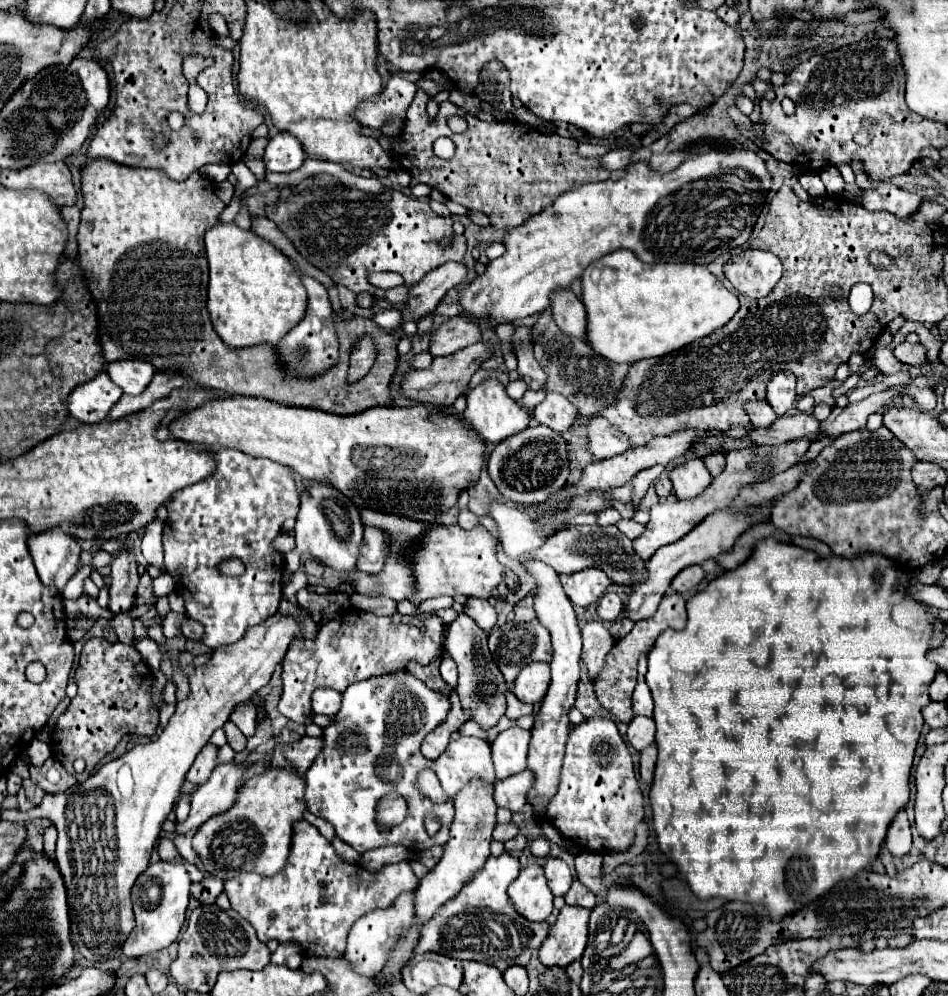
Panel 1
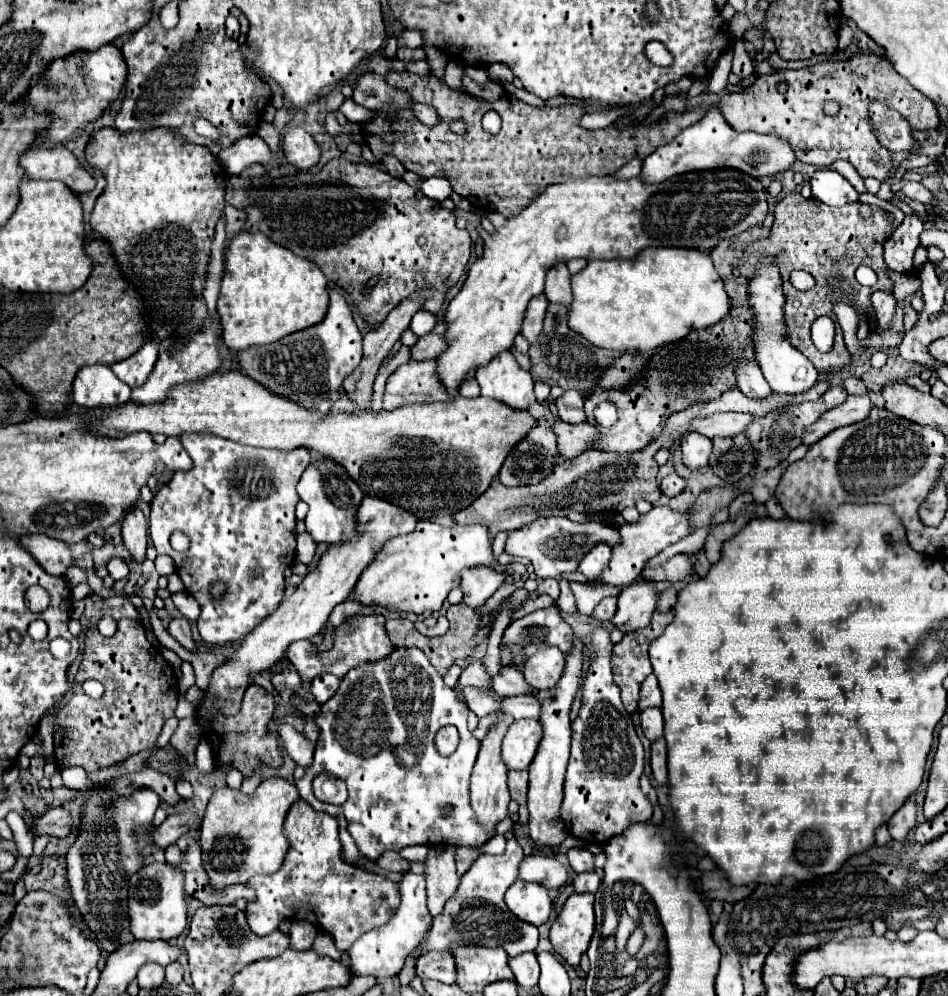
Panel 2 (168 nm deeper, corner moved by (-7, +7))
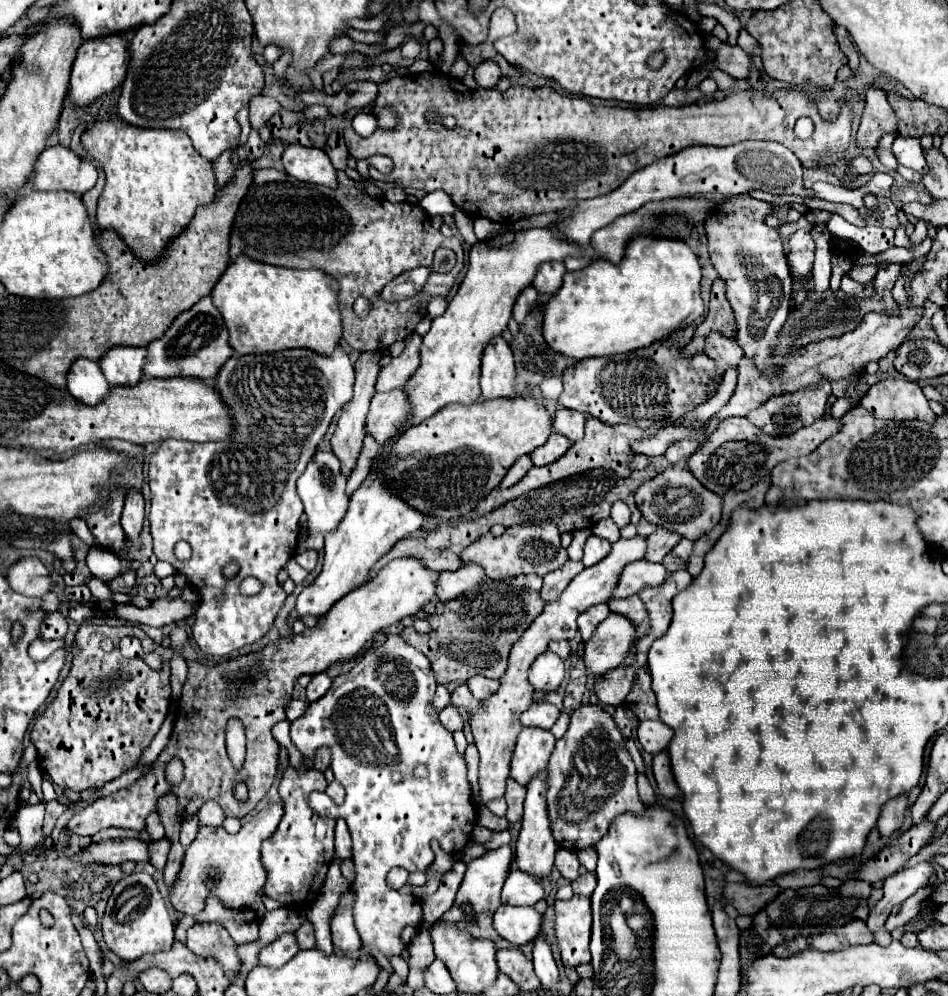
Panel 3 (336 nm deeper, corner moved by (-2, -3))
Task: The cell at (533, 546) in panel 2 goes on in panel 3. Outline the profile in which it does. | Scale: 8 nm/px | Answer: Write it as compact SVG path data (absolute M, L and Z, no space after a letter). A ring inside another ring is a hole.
M553 522L515 524L505 528L501 536L493 536L491 532L481 536L481 540L473 542L469 548L465 548L465 552L461 552L461 562L481 566L491 580L515 578L519 574L545 576L567 562L567 550L561 546L559 530Z

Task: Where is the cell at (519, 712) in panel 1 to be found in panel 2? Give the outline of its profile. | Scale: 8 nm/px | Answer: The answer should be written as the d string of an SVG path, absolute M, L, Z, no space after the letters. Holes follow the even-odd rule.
M504 666L492 680L492 688L500 696L520 696L520 694L532 694L530 686L526 684L522 672L518 672L512 666Z

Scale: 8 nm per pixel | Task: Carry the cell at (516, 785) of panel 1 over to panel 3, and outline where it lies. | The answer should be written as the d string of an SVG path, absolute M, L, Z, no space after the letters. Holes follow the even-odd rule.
M513 778L507 780L507 792L505 792L505 798L507 798L507 804L509 804L509 810L507 810L507 820L509 822L519 822L521 816L523 816L523 802L525 802L525 786L517 784Z

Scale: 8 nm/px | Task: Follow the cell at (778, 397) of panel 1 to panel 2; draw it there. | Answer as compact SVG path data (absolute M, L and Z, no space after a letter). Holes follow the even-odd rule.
M762 258L760 268L754 272L754 278L750 280L750 306L756 312L756 330L754 330L754 348L756 348L756 362L762 368L762 374L766 382L770 384L772 392L776 394L800 394L810 390L816 380L818 372L812 366L810 360L806 360L800 350L796 350L784 336L786 336L786 324L782 318L782 280L776 264L770 258Z

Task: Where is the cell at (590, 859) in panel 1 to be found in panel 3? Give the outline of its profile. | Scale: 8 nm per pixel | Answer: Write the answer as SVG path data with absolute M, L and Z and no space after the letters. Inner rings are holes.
M559 848L557 854L555 854L555 866L561 872L561 876L571 880L571 882L579 876L579 858L577 858L575 852Z

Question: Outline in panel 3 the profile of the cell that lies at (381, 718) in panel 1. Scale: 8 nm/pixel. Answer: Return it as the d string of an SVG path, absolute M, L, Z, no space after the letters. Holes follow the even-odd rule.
M387 634L381 646L367 650L345 676L337 676L333 680L329 692L321 700L309 704L305 714L291 722L291 740L305 758L311 760L321 746L329 746L333 750L331 770L335 772L335 780L347 792L345 804L337 806L329 800L321 802L315 798L309 798L309 804L319 816L343 818L347 822L353 838L353 864L357 872L351 884L351 890L355 892L353 918L363 944L379 948L385 956L401 954L407 948L421 926L422 916L421 903L413 895L400 894L387 886L389 870L401 866L409 872L425 872L435 860L433 844L437 844L443 852L461 852L465 844L471 842L471 832L477 820L477 810L471 804L465 758L457 754L453 734L441 726L439 714L431 704L435 688L437 682L429 660L419 650L405 644L401 636ZM419 762L427 764L427 778L413 776L413 768ZM393 772L401 772L405 780L395 784L391 780Z

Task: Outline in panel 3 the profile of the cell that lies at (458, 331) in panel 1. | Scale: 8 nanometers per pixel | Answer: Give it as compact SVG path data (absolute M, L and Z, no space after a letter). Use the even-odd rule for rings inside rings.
M411 334L405 340L405 350L401 352L401 356L393 358L387 366L381 368L375 384L377 392L387 392L405 386L409 376L419 368L419 346L421 346L421 336Z

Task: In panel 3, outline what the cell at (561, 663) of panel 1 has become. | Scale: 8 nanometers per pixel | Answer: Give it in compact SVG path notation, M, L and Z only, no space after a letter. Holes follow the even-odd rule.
M541 772L535 776L527 786L527 798L525 798L525 814L521 820L521 832L517 838L517 852L515 852L515 866L521 868L521 872L529 872L531 876L537 876L539 880L547 878L553 870L553 858L557 852L557 844L553 840L551 828L549 828L549 816L545 806L545 792L547 792L547 772Z

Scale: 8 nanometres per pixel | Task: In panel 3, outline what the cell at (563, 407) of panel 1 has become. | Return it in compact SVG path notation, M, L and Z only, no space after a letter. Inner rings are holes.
M561 408L555 412L555 420L553 420L553 430L557 434L563 434L565 438L569 438L571 442L577 442L583 438L583 426L585 426L585 414L577 412L577 410L567 410Z

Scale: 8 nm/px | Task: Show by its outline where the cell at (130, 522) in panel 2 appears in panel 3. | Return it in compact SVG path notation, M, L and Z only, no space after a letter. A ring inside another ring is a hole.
M129 488L127 496L125 496L123 514L121 514L121 524L123 524L123 530L129 540L135 540L139 536L143 518L145 518L145 498L139 490Z

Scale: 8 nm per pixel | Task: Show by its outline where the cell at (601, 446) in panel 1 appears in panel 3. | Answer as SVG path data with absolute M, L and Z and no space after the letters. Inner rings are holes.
M553 432L543 446L539 446L537 450L531 452L531 462L533 462L535 466L553 464L555 460L559 460L559 458L569 450L571 444L573 444L573 442L569 442L565 436Z

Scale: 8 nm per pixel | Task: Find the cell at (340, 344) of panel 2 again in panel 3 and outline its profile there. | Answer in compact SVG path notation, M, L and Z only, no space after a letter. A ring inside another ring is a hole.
M337 346L337 350L331 354L331 356L321 356L321 354L315 354L311 350L283 350L283 352L271 352L271 354L249 354L249 356L233 356L229 362L225 362L215 378L215 388L217 392L221 394L221 398L229 404L231 412L233 412L233 428L237 428L233 440L213 440L213 442L189 442L189 440L165 440L161 442L159 450L149 458L149 484L151 484L151 512L149 512L149 522L151 522L151 536L153 536L153 552L159 560L163 562L171 562L181 574L185 574L189 578L189 582L195 586L195 590L199 590L201 594L201 604L197 608L197 614L195 614L195 624L193 624L193 636L195 636L195 642L199 644L199 648L207 654L213 654L213 656L229 656L231 652L247 646L247 644L253 644L257 642L273 624L279 608L283 606L287 594L281 590L281 586L277 584L277 572L285 566L285 562L295 554L297 550L297 538L299 538L299 518L303 514L303 504L301 504L301 498L297 496L297 490L295 490L295 482L297 478L303 474L307 462L313 458L315 450L317 450L317 444L323 440L333 416L337 414L337 410L341 410L341 406L345 402L351 400L353 396L353 380L355 380L355 372L353 372L353 364L347 356L347 352ZM179 540L185 540L189 542L193 554L191 554L191 560L189 562L179 562L173 554L173 548ZM229 562L237 562L241 566L241 572L235 576L235 580L225 580L221 576L221 568ZM245 576L253 576L257 578L263 588L259 594L255 596L243 596L239 592L239 584L243 582Z

